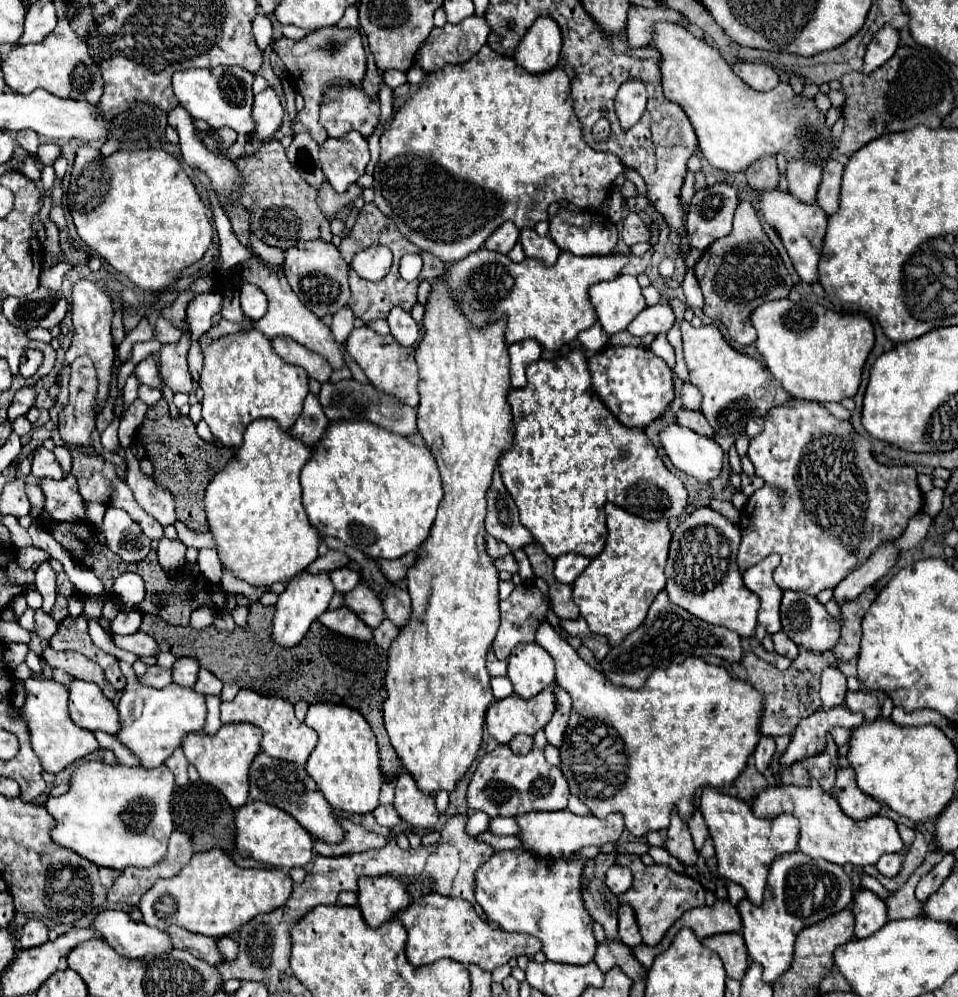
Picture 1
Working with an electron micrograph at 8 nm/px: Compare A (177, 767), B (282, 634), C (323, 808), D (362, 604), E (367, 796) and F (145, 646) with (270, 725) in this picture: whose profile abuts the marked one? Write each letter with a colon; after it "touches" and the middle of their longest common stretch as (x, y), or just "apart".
A: apart
B: apart
C: touches (281, 759)
D: apart
E: touches (316, 742)
F: apart

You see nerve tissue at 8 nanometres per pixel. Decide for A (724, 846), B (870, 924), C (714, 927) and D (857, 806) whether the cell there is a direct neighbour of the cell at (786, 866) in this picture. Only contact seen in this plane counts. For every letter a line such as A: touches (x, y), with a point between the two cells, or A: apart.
A: touches (766, 879)
B: touches (853, 898)
C: touches (740, 918)
D: apart

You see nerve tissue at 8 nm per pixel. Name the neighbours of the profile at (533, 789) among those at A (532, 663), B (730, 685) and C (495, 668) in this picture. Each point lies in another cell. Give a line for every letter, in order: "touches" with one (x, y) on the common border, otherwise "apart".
A: apart
B: touches (565, 780)
C: apart

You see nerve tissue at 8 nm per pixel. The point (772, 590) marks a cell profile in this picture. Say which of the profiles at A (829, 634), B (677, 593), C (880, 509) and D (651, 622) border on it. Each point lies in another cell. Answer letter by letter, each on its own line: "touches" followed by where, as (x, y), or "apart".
A: touches (779, 610)
B: touches (754, 593)
C: touches (773, 571)
D: apart

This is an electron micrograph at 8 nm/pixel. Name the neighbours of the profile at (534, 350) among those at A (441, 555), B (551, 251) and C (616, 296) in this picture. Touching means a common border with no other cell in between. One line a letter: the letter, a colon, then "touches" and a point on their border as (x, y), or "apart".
A: touches (509, 366)
B: apart
C: apart

